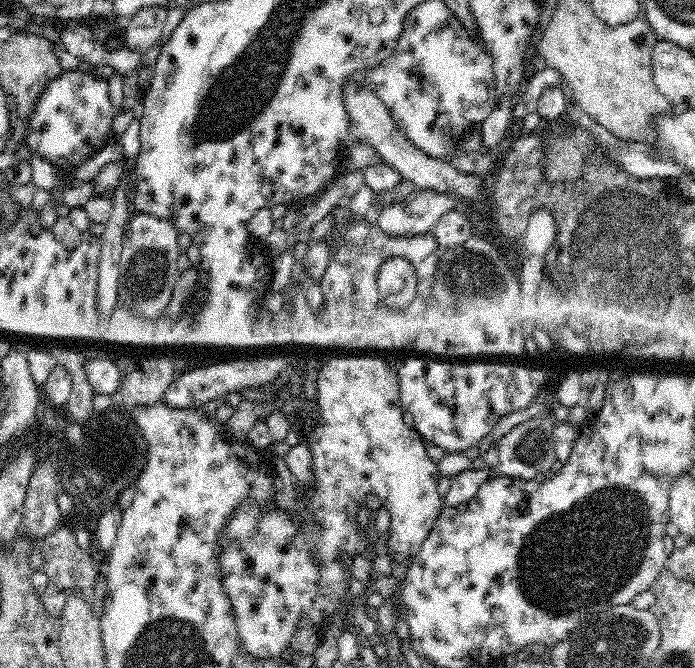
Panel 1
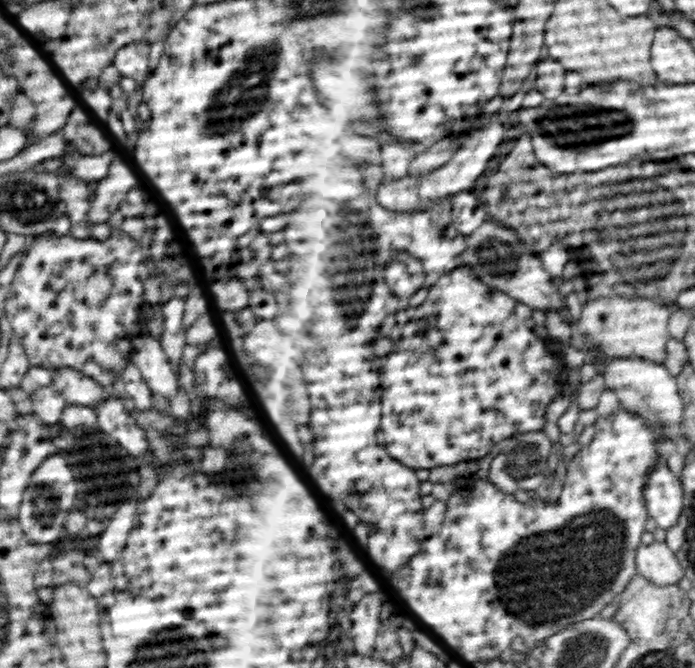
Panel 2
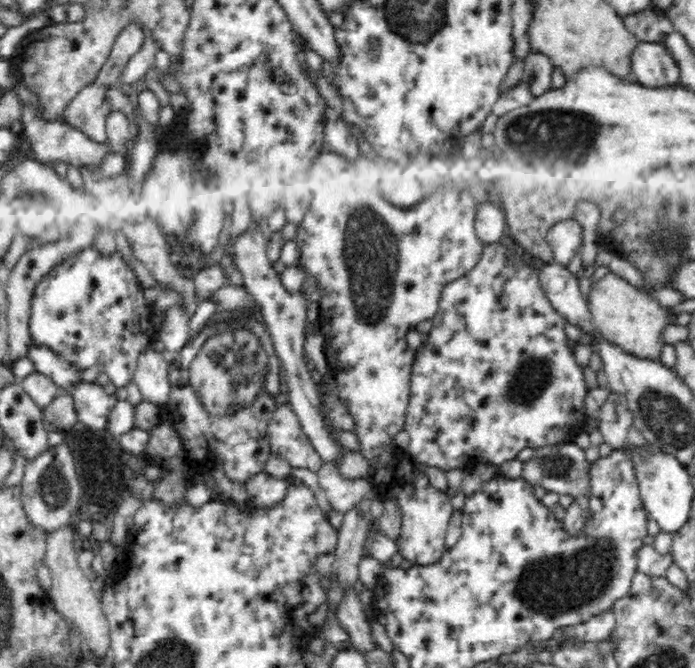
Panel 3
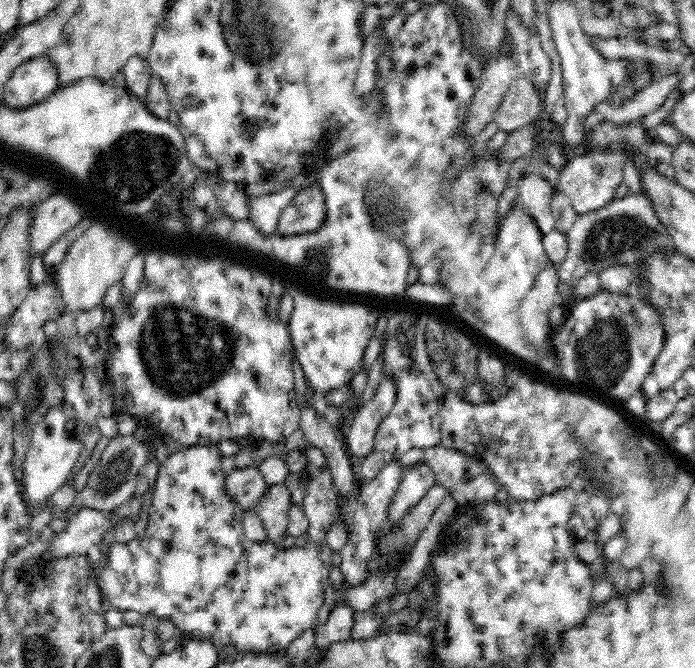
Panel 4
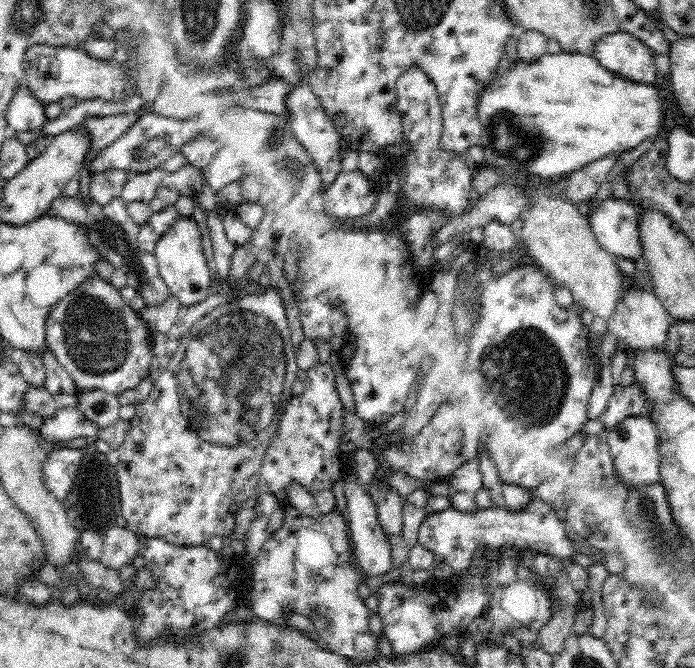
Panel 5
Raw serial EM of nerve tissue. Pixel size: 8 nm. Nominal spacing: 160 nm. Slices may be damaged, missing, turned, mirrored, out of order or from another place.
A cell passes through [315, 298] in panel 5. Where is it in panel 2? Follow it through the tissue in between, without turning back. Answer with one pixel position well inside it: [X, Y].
[348, 238]

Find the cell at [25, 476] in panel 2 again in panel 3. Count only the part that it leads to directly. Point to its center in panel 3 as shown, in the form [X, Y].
[22, 420]

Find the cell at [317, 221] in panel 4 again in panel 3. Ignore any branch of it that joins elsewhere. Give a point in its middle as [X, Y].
[407, 192]

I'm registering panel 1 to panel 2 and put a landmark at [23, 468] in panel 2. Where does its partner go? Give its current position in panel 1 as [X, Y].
[26, 444]

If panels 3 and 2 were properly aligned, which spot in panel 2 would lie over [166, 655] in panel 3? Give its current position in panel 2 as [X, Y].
[166, 657]

